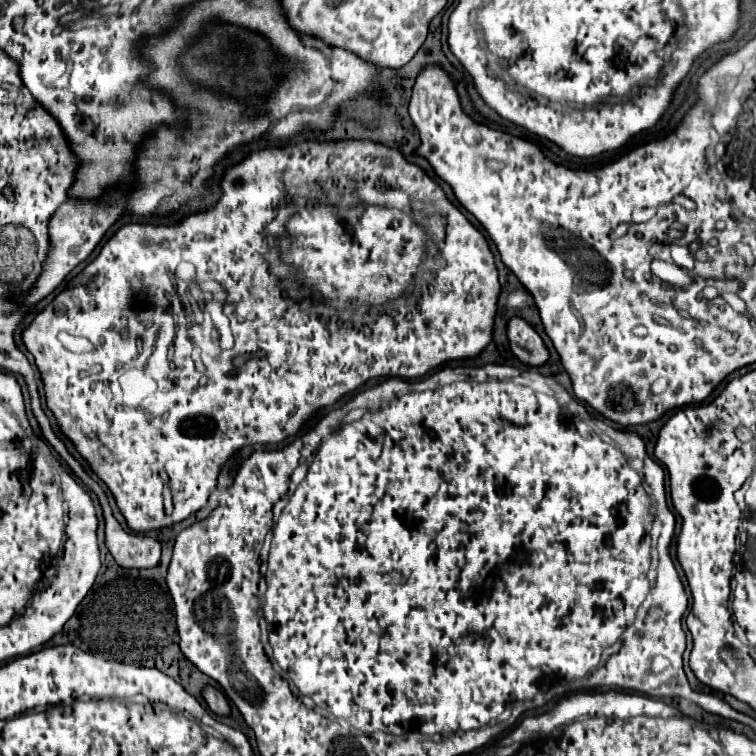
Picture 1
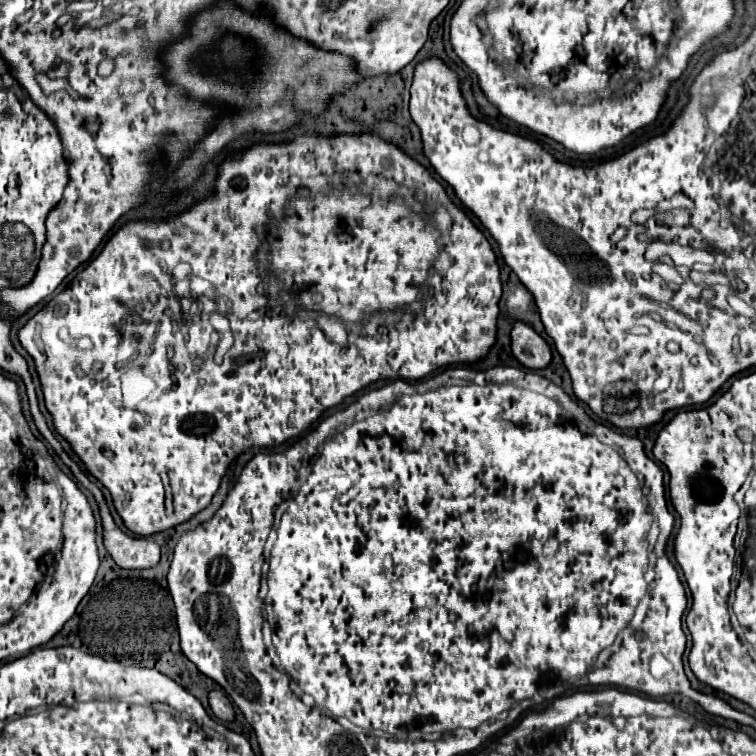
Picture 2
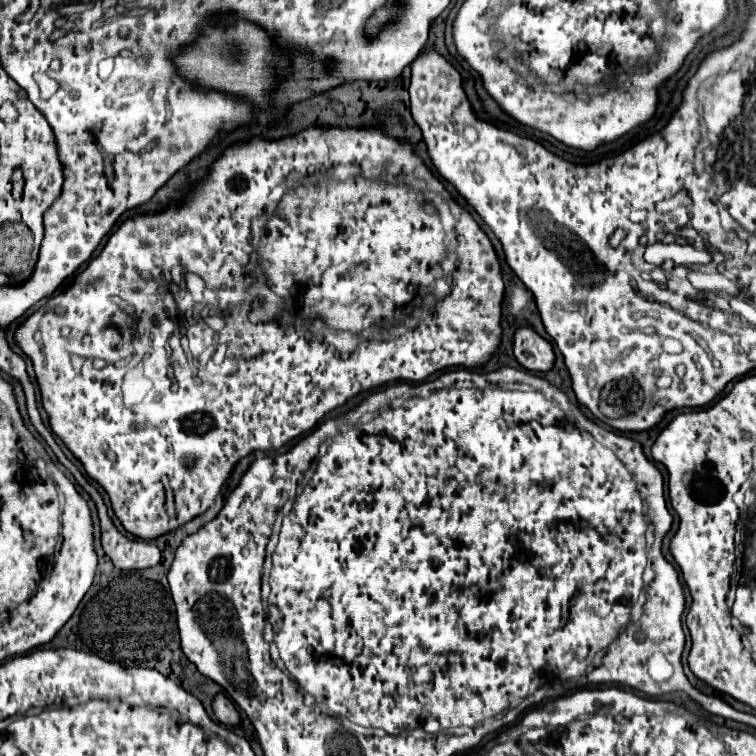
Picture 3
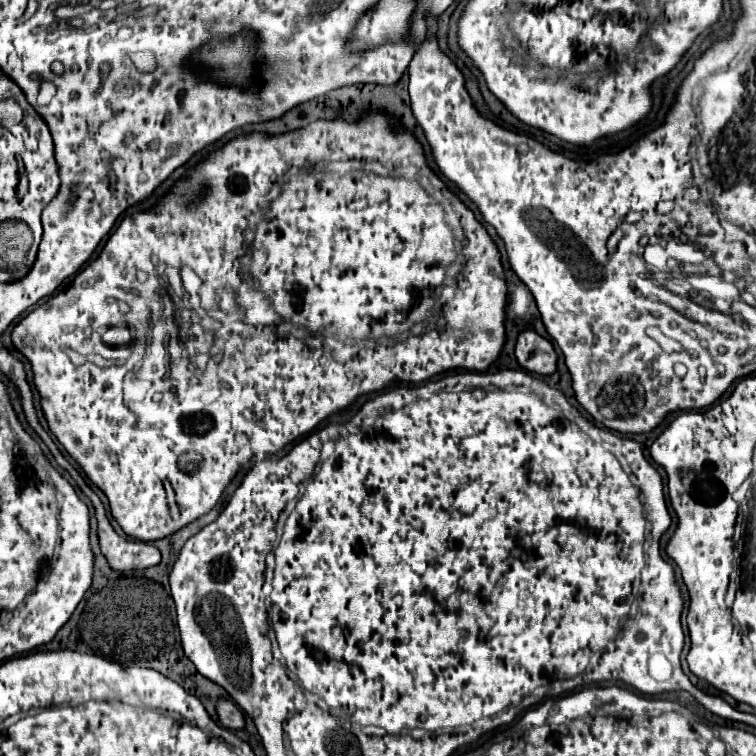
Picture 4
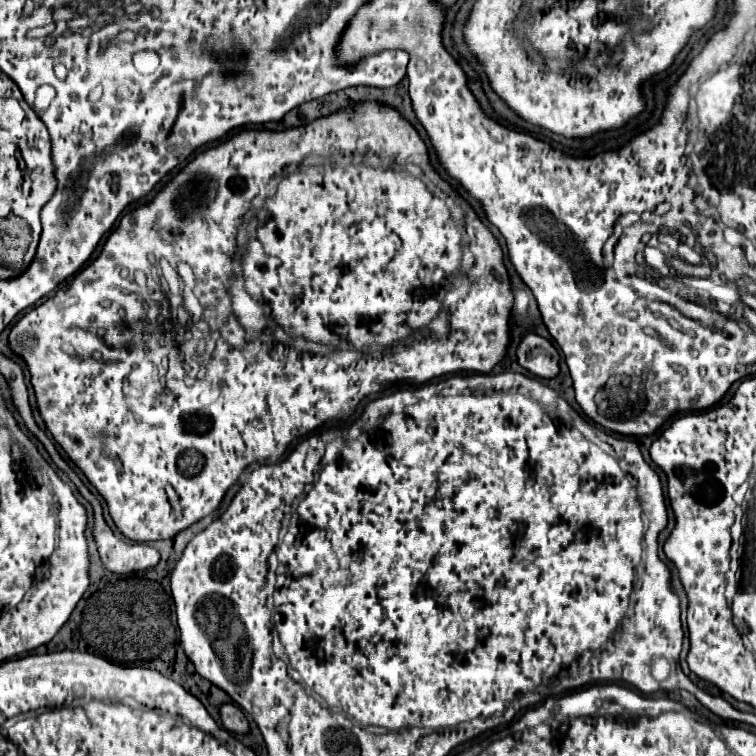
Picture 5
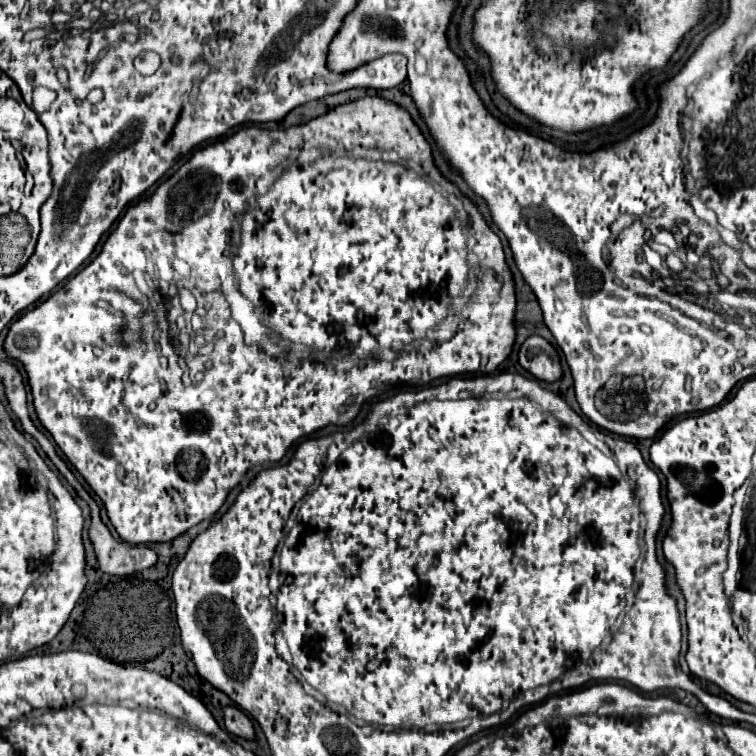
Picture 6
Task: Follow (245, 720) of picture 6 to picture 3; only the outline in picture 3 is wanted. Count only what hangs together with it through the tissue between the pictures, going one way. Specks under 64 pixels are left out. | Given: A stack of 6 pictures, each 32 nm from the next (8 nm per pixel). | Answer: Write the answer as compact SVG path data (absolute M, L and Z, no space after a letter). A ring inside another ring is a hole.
M224 694L214 696L214 714L224 726L238 726L240 724L240 712L232 704L232 700L226 698Z

